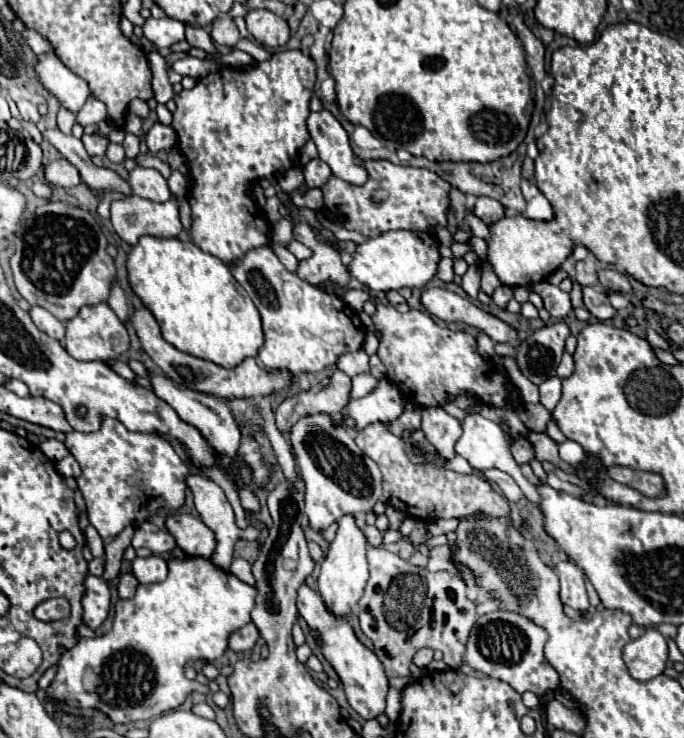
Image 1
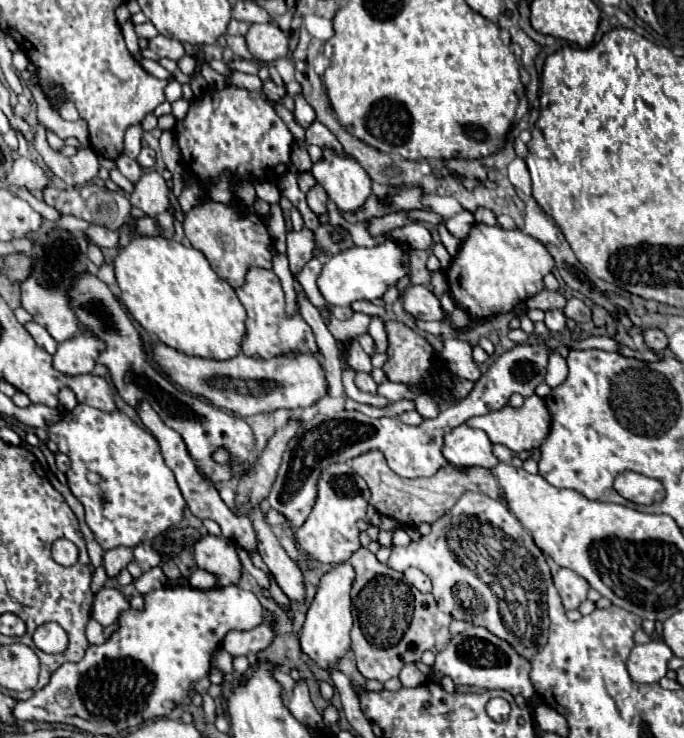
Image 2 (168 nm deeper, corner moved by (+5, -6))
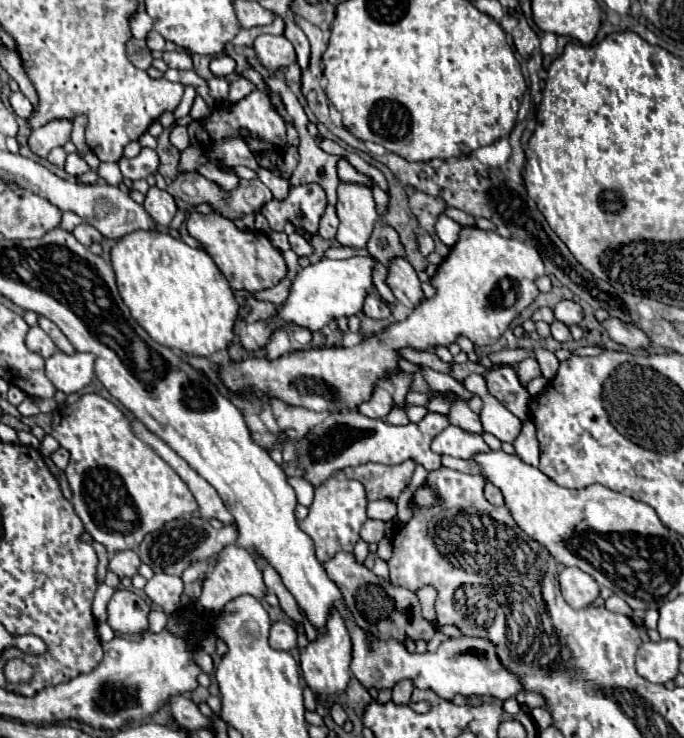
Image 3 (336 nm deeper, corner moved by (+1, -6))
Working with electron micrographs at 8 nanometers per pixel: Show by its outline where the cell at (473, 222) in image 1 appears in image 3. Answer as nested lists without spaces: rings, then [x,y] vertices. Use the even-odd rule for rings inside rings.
[[[440,214],[438,222],[436,222],[436,234],[438,234],[438,238],[440,238],[446,246],[456,244],[460,230],[462,230],[462,226],[460,226],[458,222],[454,222],[452,218],[448,218],[448,216]]]

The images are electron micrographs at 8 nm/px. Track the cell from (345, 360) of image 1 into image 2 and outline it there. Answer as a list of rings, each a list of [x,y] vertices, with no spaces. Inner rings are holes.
[[[356,372],[356,386],[362,392],[370,392],[370,394],[376,394],[376,388],[378,388],[378,384],[372,380],[372,376],[364,374],[364,372]]]

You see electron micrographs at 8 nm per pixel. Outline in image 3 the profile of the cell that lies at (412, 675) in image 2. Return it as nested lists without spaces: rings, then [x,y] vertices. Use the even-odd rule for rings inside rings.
[[[402,680],[402,682],[398,682],[398,684],[394,686],[392,700],[394,700],[394,702],[400,702],[400,704],[408,704],[412,690],[414,690],[412,680]]]

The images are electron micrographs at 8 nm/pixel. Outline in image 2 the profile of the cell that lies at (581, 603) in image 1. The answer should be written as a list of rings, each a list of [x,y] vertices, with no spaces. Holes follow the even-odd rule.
[[[560,568],[554,574],[554,586],[558,588],[564,608],[566,610],[576,610],[584,600],[586,600],[586,592],[588,592],[588,582],[578,576],[576,572],[568,570],[568,568]]]

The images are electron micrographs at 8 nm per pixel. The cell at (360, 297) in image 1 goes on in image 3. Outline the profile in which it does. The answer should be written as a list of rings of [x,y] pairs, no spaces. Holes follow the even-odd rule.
[[[368,296],[364,301],[364,308],[362,312],[368,316],[368,318],[390,318],[390,308],[384,300],[380,300],[378,296]]]

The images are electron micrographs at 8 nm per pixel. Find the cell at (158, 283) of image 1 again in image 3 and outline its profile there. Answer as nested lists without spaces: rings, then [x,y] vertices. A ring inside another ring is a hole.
[[[136,230],[120,238],[120,242],[112,248],[112,268],[116,272],[118,290],[124,304],[130,308],[132,318],[152,336],[152,340],[192,356],[210,356],[218,350],[226,350],[232,344],[232,328],[236,328],[240,306],[228,280],[216,268],[208,252],[200,248],[190,248],[188,244],[166,232]]]

